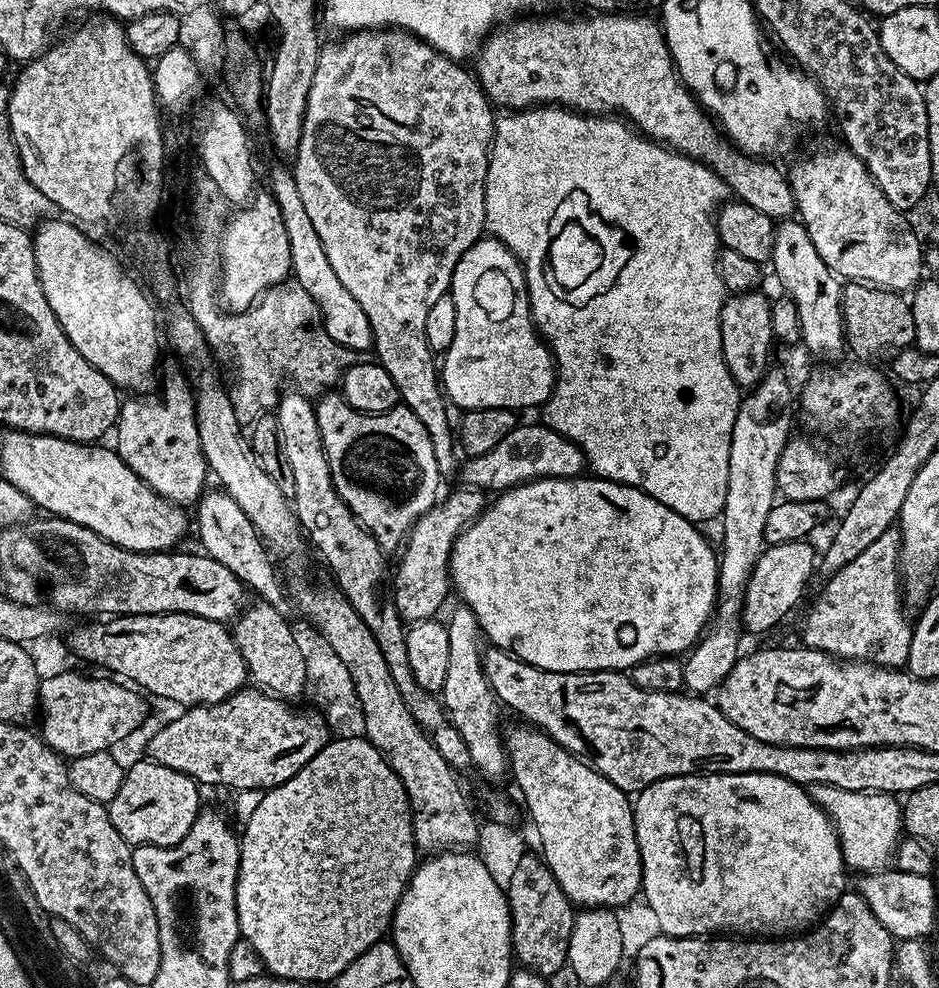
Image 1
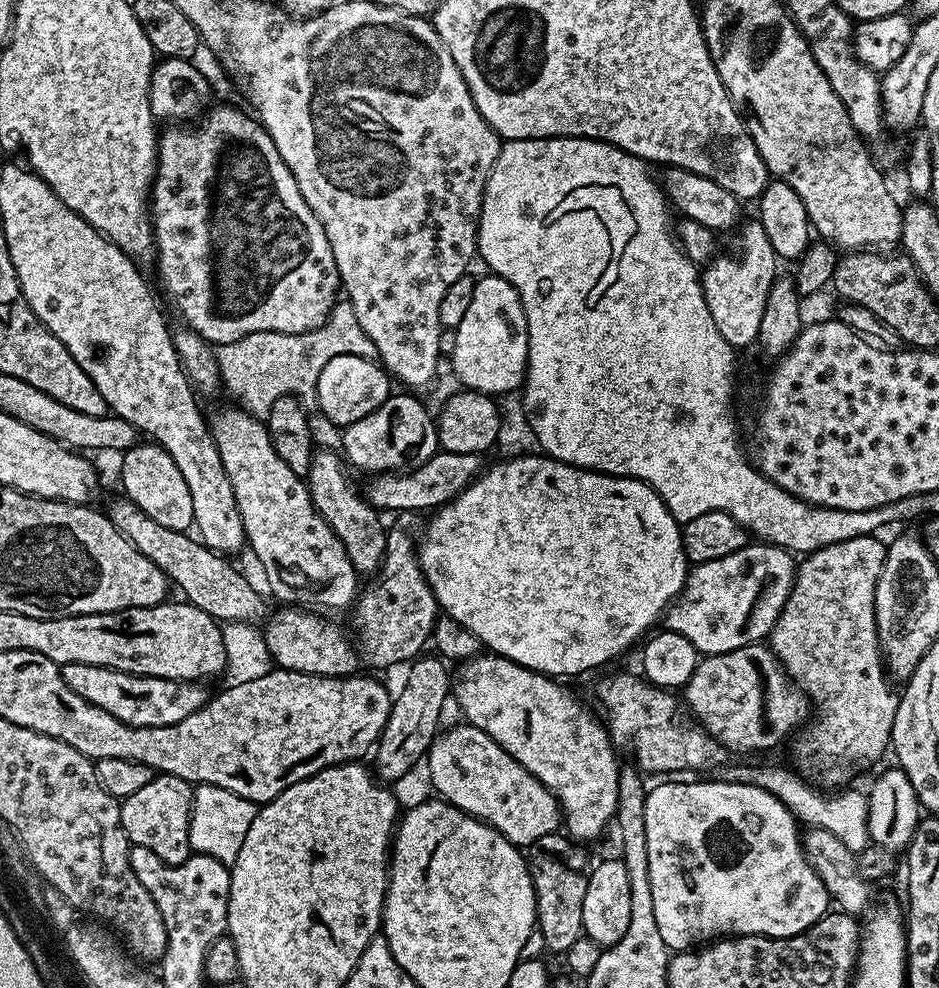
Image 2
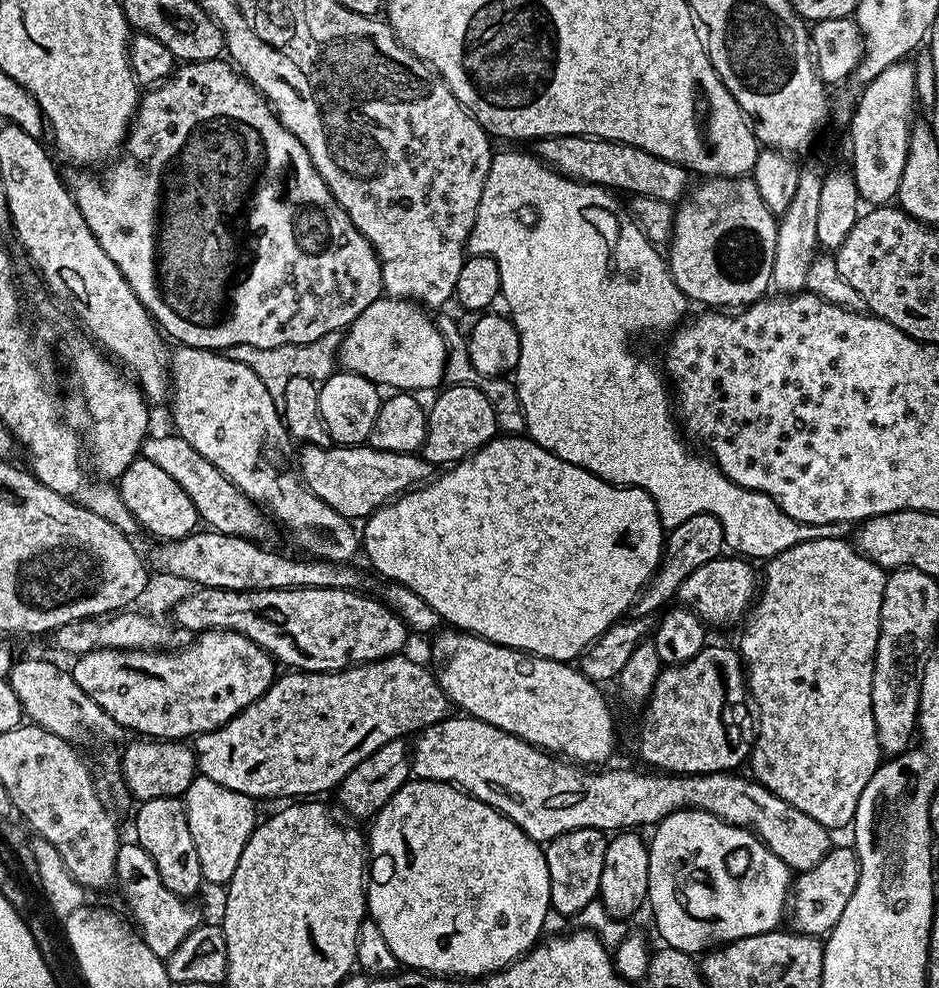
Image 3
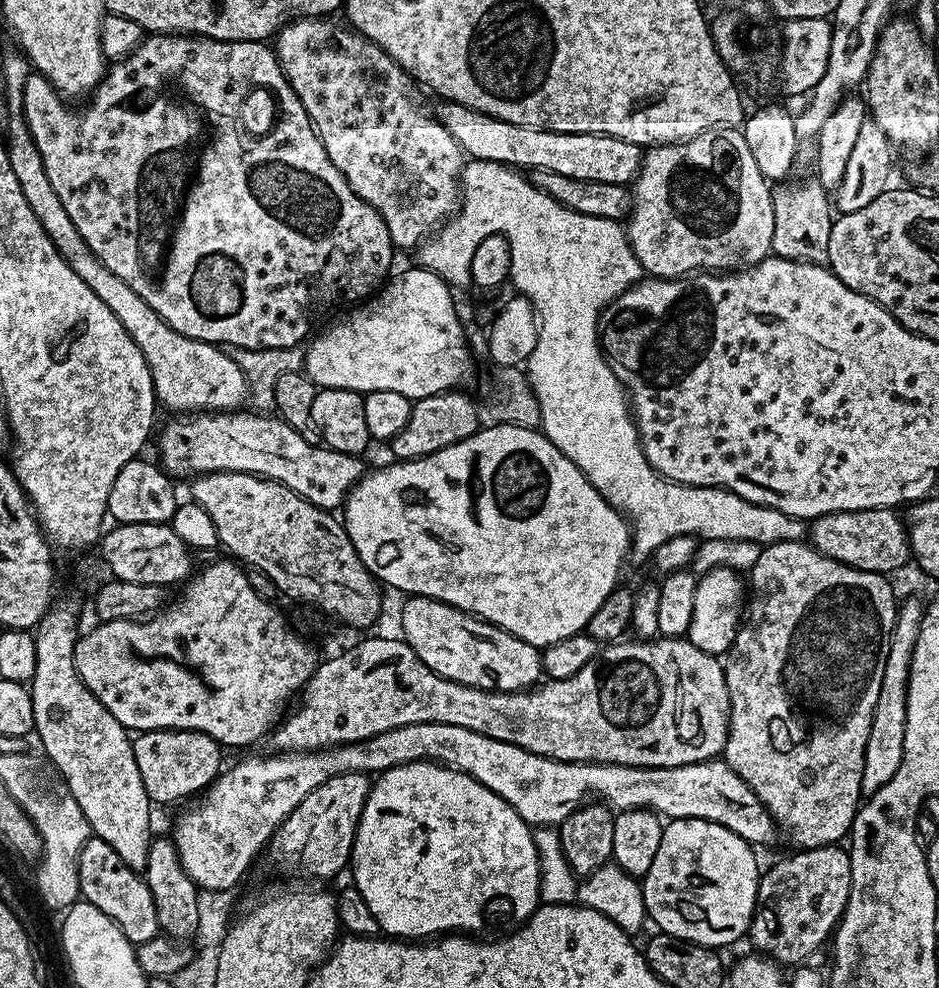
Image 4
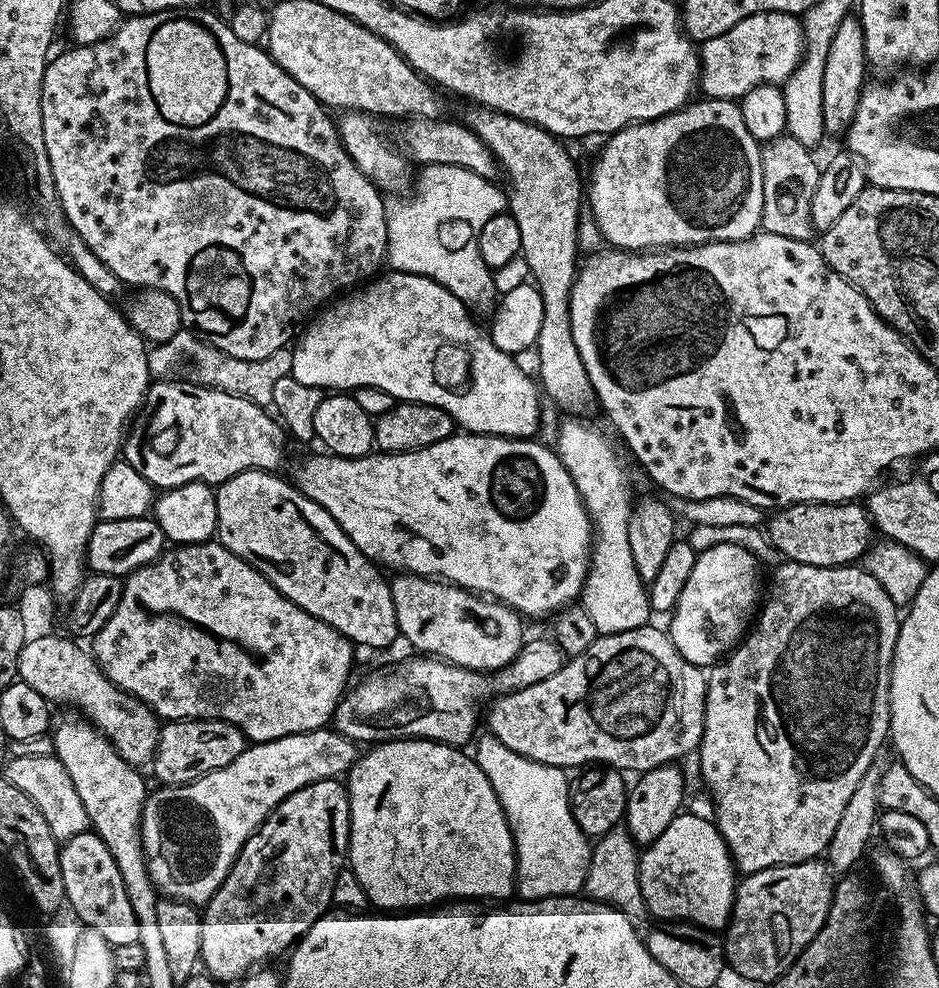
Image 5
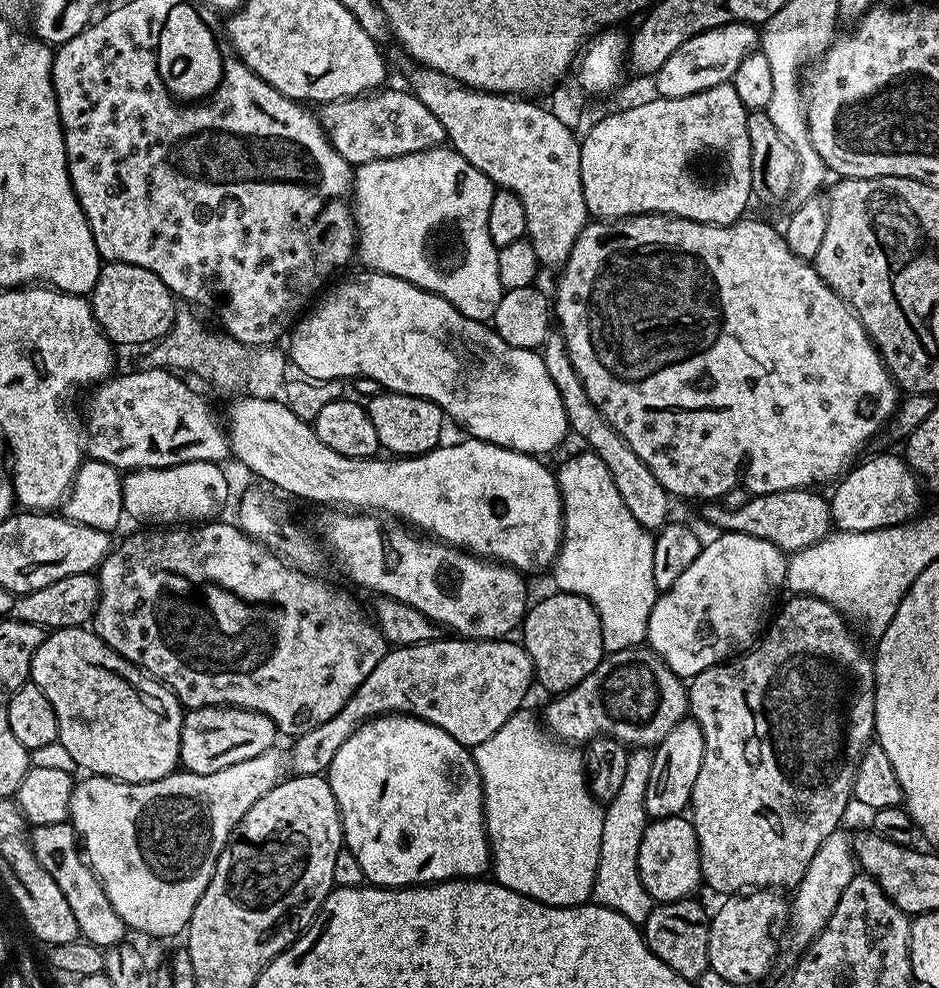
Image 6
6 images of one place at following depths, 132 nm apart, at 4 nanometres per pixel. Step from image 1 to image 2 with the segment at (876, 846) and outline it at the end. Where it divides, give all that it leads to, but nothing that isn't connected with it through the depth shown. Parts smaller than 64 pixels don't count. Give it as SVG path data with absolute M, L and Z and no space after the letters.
M725 762L711 769L711 779L758 786L762 790L766 790L766 794L774 794L774 798L778 798L778 802L782 802L782 806L786 806L786 810L790 810L790 814L797 822L804 823L805 820L805 825L830 830L830 834L834 834L834 838L840 839L846 845L846 850L859 854L869 847L868 798L863 791L836 790L829 794L819 787L811 788L807 784L809 781L803 775L797 774L795 771L792 773L788 768L774 768L768 764L732 763Z

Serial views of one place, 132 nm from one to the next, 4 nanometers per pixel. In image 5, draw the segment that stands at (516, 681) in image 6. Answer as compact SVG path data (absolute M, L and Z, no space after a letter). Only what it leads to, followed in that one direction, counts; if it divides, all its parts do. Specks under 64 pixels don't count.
M552 638L529 639L514 662L491 674L471 672L457 664L437 660L435 656L416 654L413 657L389 668L380 668L370 673L356 689L345 691L334 713L335 731L360 746L409 738L464 746L477 735L476 723L479 720L481 723L482 709L493 697L534 686L534 682L546 682L550 674L558 674L566 663L565 652Z

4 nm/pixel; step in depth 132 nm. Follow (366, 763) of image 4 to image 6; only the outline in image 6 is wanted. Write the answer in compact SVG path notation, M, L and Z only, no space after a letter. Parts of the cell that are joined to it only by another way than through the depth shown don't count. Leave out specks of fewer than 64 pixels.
M276 751L263 752L258 754L258 758L246 758L246 762L226 766L226 770L218 770L214 774L194 774L193 772L177 770L171 772L166 778L158 778L154 782L142 782L141 784L111 780L109 776L88 774L83 777L85 780L81 784L79 781L73 787L70 810L68 811L72 828L76 831L83 851L85 853L92 852L92 856L90 855L92 873L96 875L100 884L106 890L106 898L110 898L110 906L114 906L114 910L118 910L118 918L122 918L124 925L131 931L133 928L134 931L145 932L148 936L176 936L179 932L181 935L187 929L190 918L194 914L194 906L198 906L198 898L202 898L206 886L210 886L210 878L214 874L218 858L224 847L227 846L232 833L236 831L238 822L244 817L246 810L250 810L250 806L254 806L254 802L258 802L258 798L262 798L262 794L269 792L275 784L279 784L285 775L285 753Z

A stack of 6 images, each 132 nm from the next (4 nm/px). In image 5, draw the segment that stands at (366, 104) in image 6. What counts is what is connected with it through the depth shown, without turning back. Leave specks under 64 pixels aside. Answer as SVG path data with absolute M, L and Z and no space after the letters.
M413 116L405 119L400 128L399 147L409 161L417 165L437 164L438 166L462 166L462 170L470 170L482 178L496 182L501 179L500 163L496 161L496 155L485 146L476 134L470 131L467 124L459 119L449 118L422 118Z

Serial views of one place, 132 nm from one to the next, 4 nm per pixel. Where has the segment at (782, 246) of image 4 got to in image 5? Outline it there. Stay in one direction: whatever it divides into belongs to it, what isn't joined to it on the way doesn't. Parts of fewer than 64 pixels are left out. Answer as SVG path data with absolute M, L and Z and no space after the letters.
M787 134L767 141L761 147L762 162L762 218L760 228L770 234L782 234L782 238L798 238L811 241L814 235L810 202L814 202L814 190L822 171L816 165L813 153L798 138Z

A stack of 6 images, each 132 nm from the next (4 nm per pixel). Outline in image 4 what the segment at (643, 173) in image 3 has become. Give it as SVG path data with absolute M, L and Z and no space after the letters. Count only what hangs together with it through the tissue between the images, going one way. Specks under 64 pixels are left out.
M440 102L434 115L458 142L465 157L506 164L517 170L554 170L554 174L567 174L569 178L582 178L582 182L614 182L631 185L644 163L641 145L626 142L622 136L603 136L597 132L555 132L534 126L518 126L502 122L490 114L470 110L451 102Z

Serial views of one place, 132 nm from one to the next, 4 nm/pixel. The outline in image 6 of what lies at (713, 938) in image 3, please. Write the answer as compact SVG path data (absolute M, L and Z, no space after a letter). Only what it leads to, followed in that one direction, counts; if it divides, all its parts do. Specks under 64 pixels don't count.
M687 815L667 816L661 820L653 819L648 823L642 834L642 846L638 846L638 874L642 878L642 886L656 902L686 900L695 893L692 891L696 887L701 887L700 847L694 826Z

